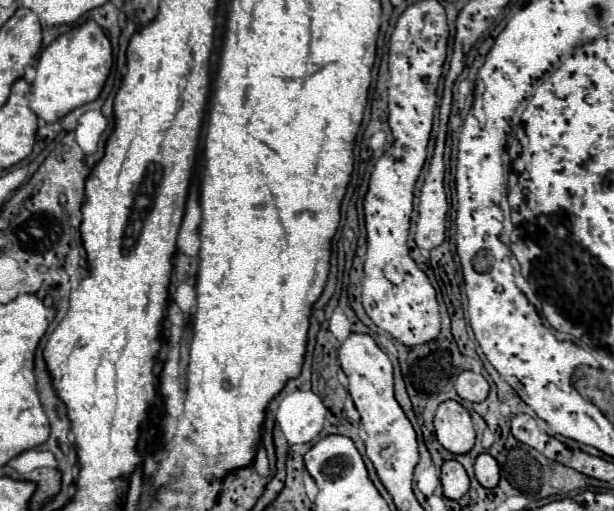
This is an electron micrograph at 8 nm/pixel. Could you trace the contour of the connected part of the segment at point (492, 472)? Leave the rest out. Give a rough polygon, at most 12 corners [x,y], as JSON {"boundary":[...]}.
{"boundary":[[489,453],[475,459],[475,475],[483,487],[499,483],[499,465]]}

